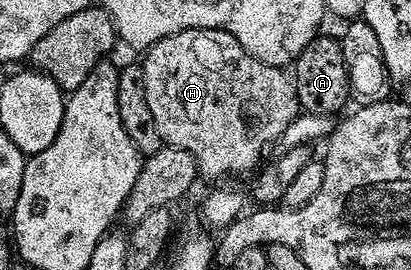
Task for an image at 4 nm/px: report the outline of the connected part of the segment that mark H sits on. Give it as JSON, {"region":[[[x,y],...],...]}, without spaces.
{"region":[[[193,28],[177,32],[168,38],[160,38],[160,42],[145,49],[144,56],[146,56],[146,60],[141,61],[144,70],[144,90],[148,93],[148,107],[152,109],[152,118],[156,118],[156,130],[160,130],[163,145],[188,150],[188,154],[192,154],[192,158],[196,162],[199,173],[203,177],[207,176],[208,179],[214,180],[210,182],[221,181],[218,180],[221,176],[238,176],[241,172],[250,171],[253,173],[263,163],[264,157],[267,155],[267,153],[265,154],[266,147],[269,144],[277,145],[281,141],[284,130],[288,130],[288,122],[292,122],[300,114],[298,91],[294,88],[293,79],[283,69],[268,66],[264,62],[252,58],[242,49],[240,42],[236,42],[236,38],[232,38],[232,34],[219,28]]]}

